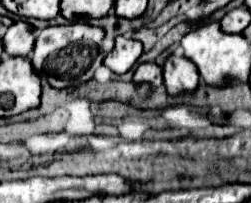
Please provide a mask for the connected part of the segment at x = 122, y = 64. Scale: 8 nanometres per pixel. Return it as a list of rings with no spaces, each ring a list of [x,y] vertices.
[[[117,37],[115,49],[103,59],[103,65],[109,67],[113,73],[123,75],[135,65],[141,53],[143,53],[143,47],[139,41],[129,39],[129,37]]]

